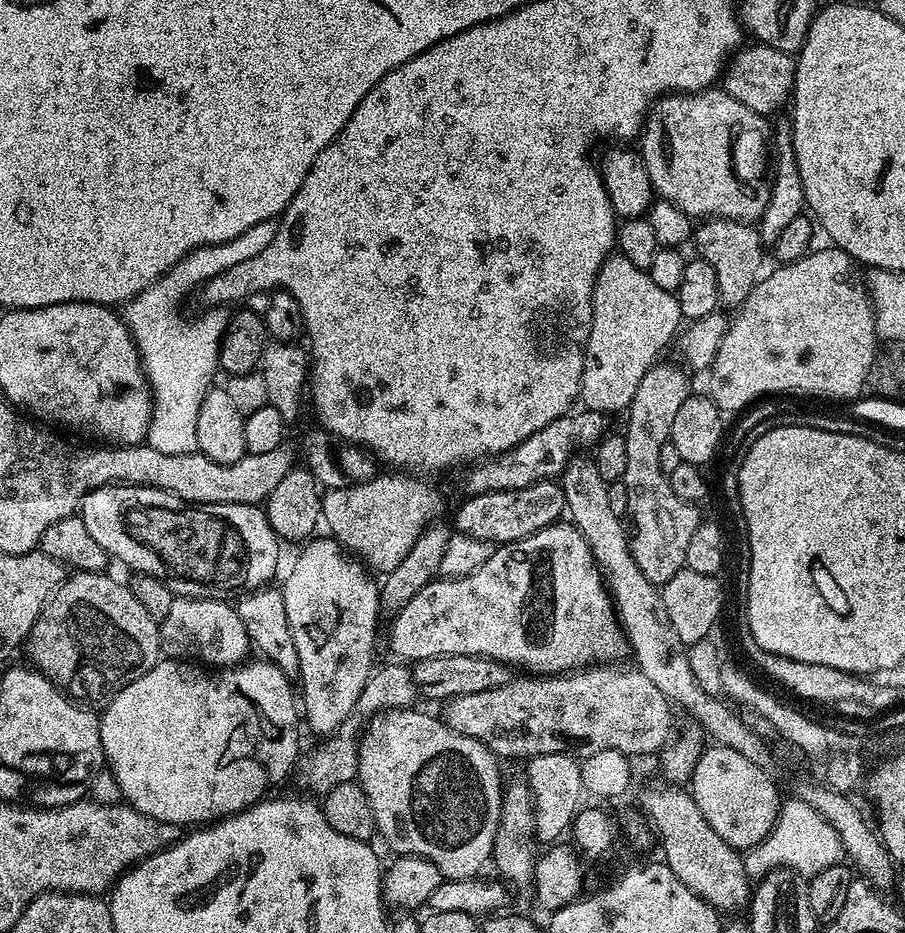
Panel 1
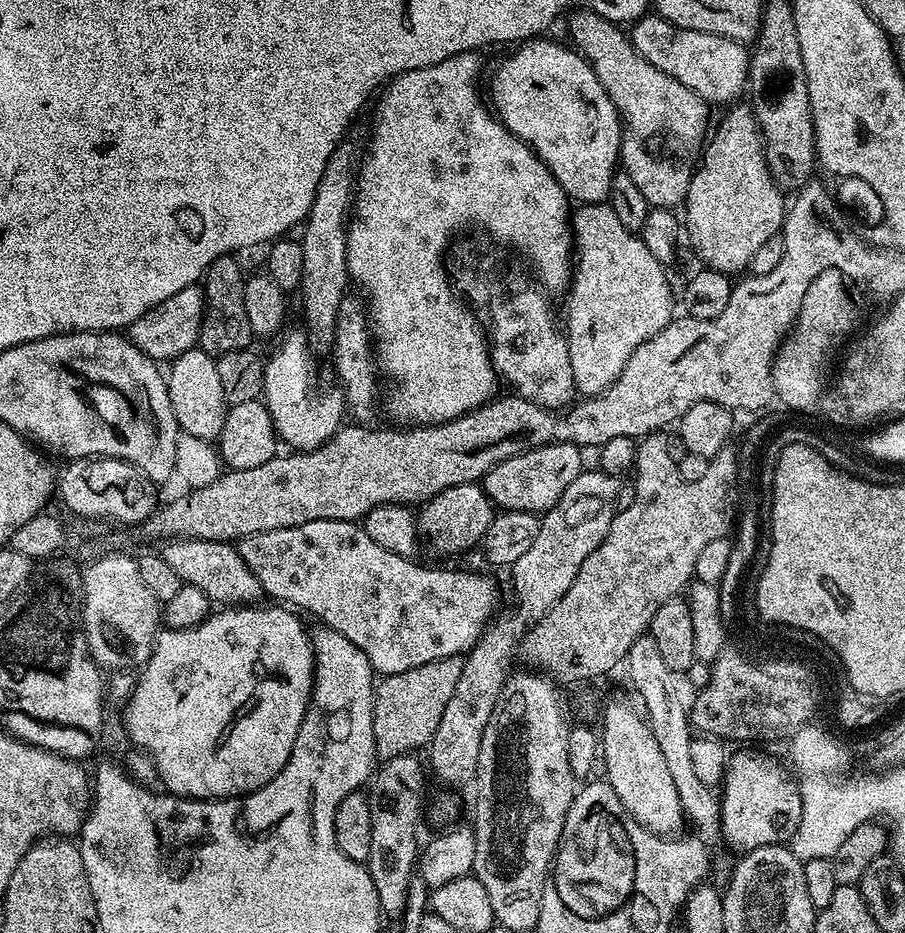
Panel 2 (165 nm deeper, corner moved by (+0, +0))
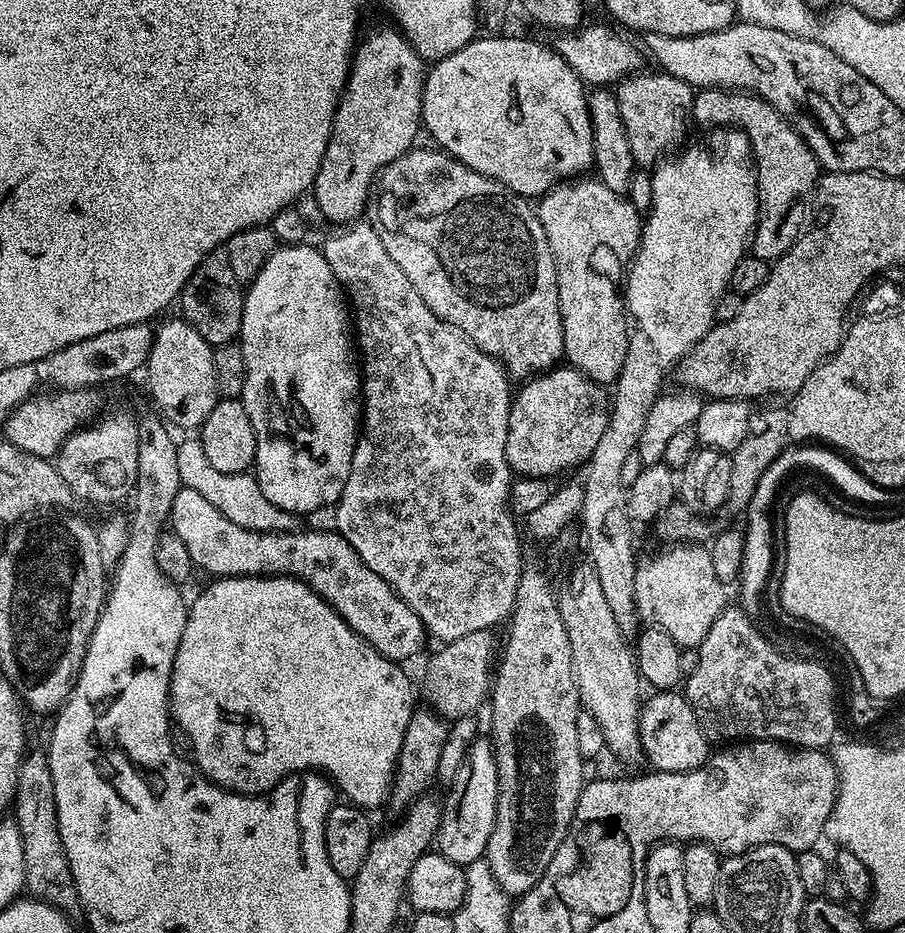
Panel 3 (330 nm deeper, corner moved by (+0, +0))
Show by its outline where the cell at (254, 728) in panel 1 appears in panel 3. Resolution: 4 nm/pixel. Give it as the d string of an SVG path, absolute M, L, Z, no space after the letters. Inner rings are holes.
M225 576L213 579L211 583L196 601L191 601L168 687L171 719L178 725L179 731L181 728L188 735L192 743L190 756L196 767L212 783L242 796L259 796L296 772L315 770L327 776L339 795L341 792L345 801L358 808L373 810L383 800L385 803L392 790L392 777L396 774L402 738L406 738L406 726L410 726L414 711L412 680L400 669L403 667L397 661L378 654L378 650L369 646L357 632L350 630L348 623L310 585L294 576Z

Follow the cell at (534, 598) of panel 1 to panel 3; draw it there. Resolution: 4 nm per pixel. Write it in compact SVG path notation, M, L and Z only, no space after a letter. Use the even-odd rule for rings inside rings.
M180 487L178 494L174 494L174 502L170 506L170 530L182 538L186 550L190 550L190 558L197 569L209 572L209 577L223 578L225 576L294 576L297 580L303 580L322 597L342 619L348 623L350 630L354 630L364 641L378 654L382 654L388 660L405 662L411 656L420 652L420 647L426 641L424 623L414 614L408 603L395 592L370 566L358 558L354 546L346 542L339 532L329 530L323 532L316 528L313 532L255 532L249 528L238 526L230 522L213 506L204 495L198 494L193 488Z

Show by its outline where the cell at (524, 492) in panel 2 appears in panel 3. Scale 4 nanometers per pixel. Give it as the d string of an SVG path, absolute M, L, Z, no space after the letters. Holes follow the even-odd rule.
M557 366L541 372L519 385L512 401L508 433L506 434L506 462L512 467L517 477L559 477L559 472L568 472L571 468L579 469L598 446L602 430L608 425L610 396L605 385L595 384L589 376L583 376L571 366Z

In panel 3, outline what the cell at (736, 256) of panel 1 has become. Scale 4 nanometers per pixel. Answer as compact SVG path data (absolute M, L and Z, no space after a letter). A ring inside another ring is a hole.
M726 88L699 89L692 97L691 119L695 123L697 120L700 124L716 124L712 126L720 130L739 130L746 134L752 147L752 157L756 159L756 192L760 196L760 215L756 217L756 231L752 233L750 252L751 255L769 262L779 260L800 239L805 227L804 215L810 212L810 201L814 196L816 182L822 175L815 154L810 150L808 143L796 133L795 126L785 116L778 114L778 110L770 106L770 102L754 95L753 92Z

